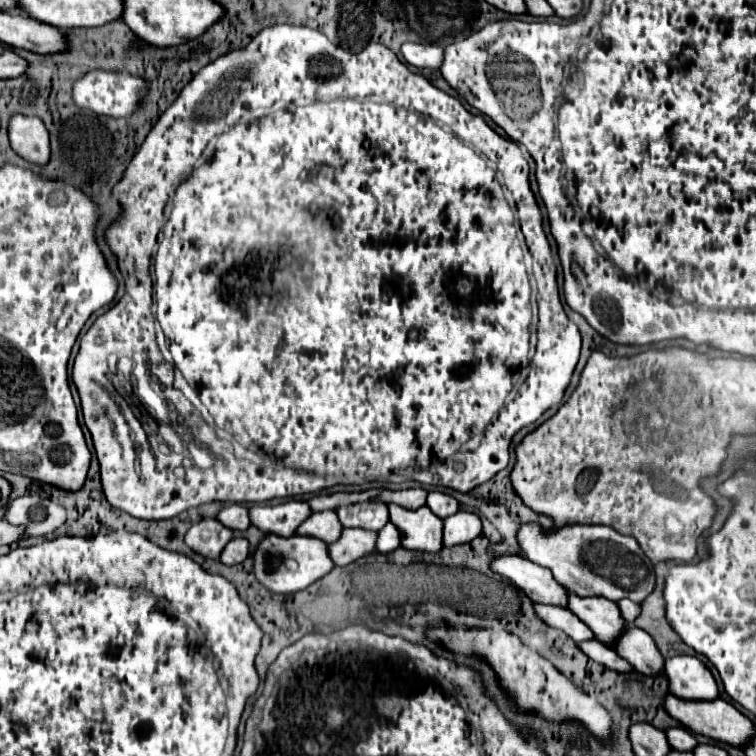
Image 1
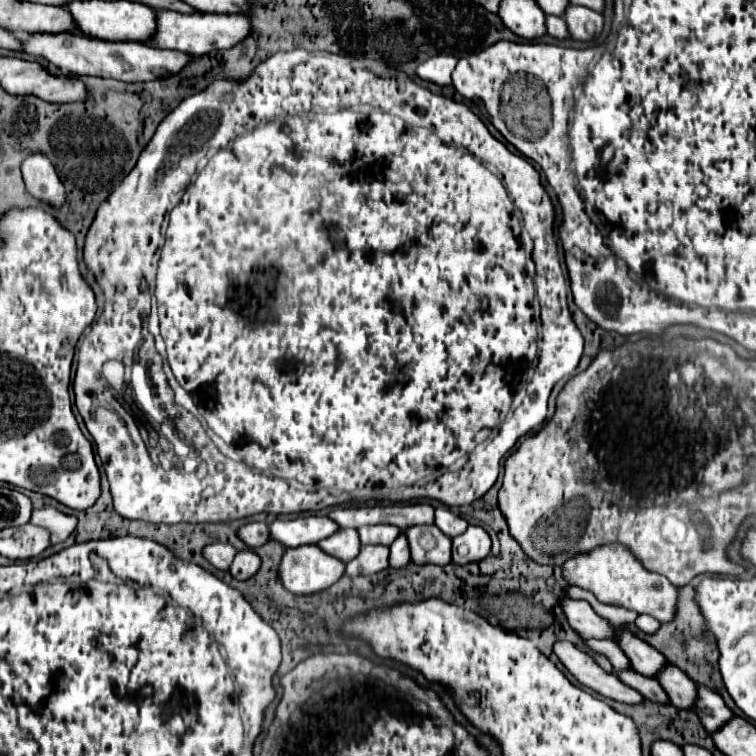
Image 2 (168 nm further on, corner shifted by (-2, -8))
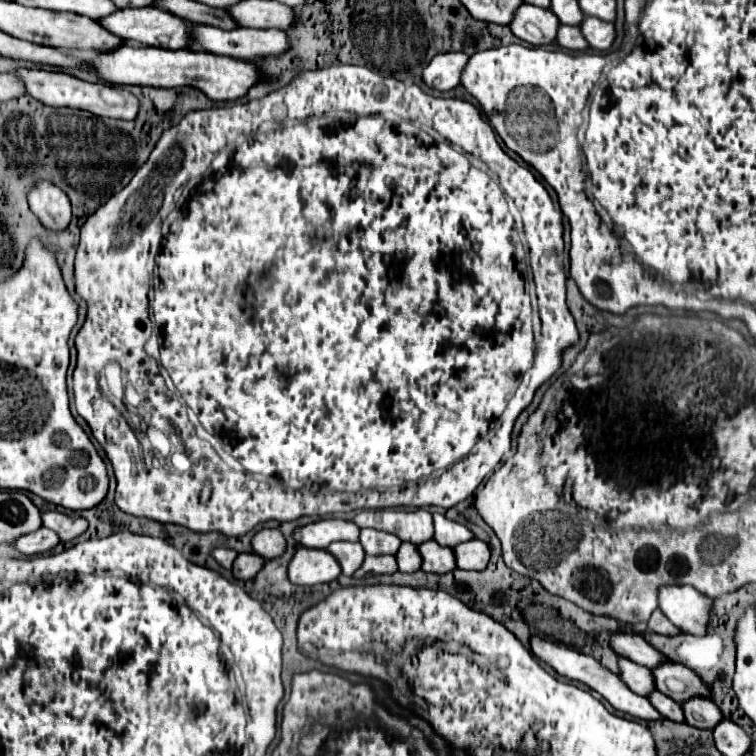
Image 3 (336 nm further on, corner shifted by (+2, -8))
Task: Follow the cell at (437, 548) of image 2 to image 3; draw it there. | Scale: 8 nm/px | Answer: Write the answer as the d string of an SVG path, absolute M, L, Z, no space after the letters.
M435 540L419 544L419 552L423 556L423 566L421 566L423 572L447 574L447 572L451 572L451 570L457 568L453 550L445 548L445 546L439 546Z

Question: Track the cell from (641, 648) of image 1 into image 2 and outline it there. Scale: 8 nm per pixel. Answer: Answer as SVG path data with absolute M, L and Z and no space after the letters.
M673 664L661 666L655 674L655 680L665 688L673 706L693 708L695 682L685 672L681 672L677 666L673 666Z

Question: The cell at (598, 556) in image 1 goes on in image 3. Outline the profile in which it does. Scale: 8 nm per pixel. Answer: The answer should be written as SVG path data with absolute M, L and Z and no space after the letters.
M665 586L659 592L659 608L683 632L705 636L713 598L697 592L693 586Z

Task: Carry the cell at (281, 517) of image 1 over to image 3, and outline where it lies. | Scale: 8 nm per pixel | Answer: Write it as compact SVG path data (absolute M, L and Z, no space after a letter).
M329 518L329 520L319 520L319 522L307 524L303 528L297 528L295 530L295 540L301 546L327 548L331 542L337 542L337 540L357 542L359 532L361 532L361 528L351 524L351 520Z

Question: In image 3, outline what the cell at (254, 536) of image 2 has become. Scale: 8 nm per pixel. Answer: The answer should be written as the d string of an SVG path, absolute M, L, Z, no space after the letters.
M263 528L253 538L253 550L255 554L263 556L265 560L279 558L287 548L287 540L277 528Z

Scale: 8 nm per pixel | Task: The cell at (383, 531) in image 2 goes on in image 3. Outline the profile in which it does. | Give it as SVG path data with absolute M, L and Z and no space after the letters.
M363 528L361 530L361 546L369 556L397 554L397 548L401 546L401 540L397 540L397 536L393 536L389 532Z

